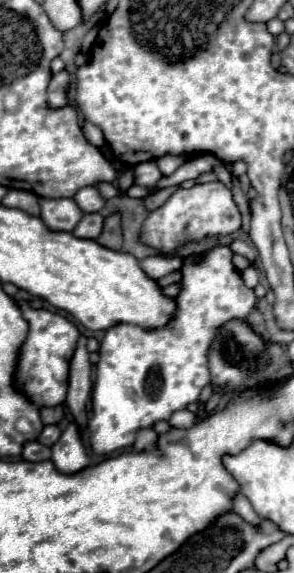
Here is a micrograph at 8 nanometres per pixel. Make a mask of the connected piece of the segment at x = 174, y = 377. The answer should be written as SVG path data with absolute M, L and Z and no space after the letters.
M219 245L205 255L201 265L195 265L191 257L185 261L177 315L167 327L143 331L137 325L121 323L105 333L93 387L93 419L89 421L89 441L97 455L133 447L139 429L153 427L157 421L169 421L175 411L195 403L201 389L209 385L207 349L217 327L235 317L245 319L257 303L253 289L243 283L231 257L233 251Z

